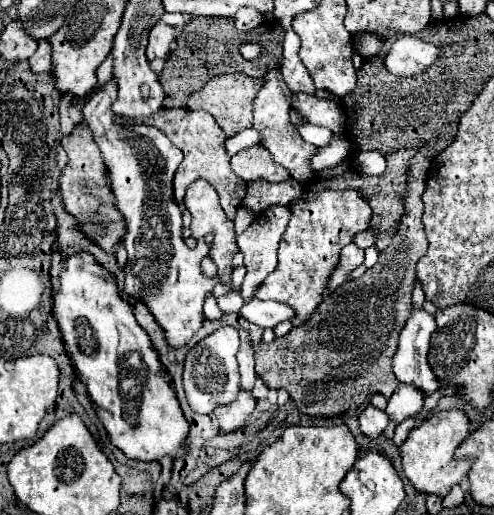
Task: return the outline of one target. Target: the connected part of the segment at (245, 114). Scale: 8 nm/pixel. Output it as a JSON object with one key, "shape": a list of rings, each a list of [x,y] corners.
{"shape":[[[242,72],[214,76],[206,82],[206,86],[202,90],[198,90],[190,96],[188,108],[190,110],[206,110],[208,114],[212,114],[216,118],[218,126],[226,132],[226,136],[236,136],[236,134],[240,134],[240,130],[250,128],[252,102],[256,98],[256,92],[262,88],[262,84],[264,84],[264,78],[250,78]]]}

